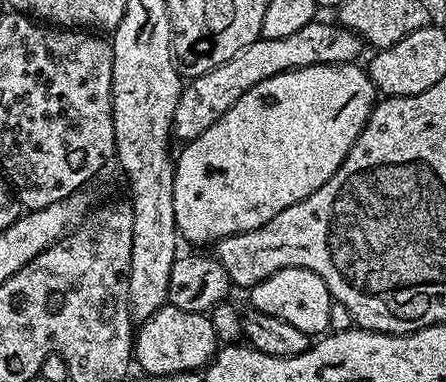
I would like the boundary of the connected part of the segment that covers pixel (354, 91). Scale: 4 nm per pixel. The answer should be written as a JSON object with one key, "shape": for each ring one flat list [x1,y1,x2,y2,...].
{"shape":[[330,63,329,65,302,67,296,71,281,73,277,77,269,77,269,81,261,81,261,85,253,85,253,89,249,89,249,93,242,95,217,122,209,125,209,129,205,129,205,133,201,133,201,137,190,140,184,146,187,148,180,155,178,152,177,158,174,160,173,213,175,214,175,230,186,242,188,239,191,243,211,245,230,235,257,229,261,225,265,225,265,221,273,221,273,217,277,217,277,213,281,213,281,209,289,209,289,205,297,205,297,201,301,201,305,197,309,197,309,193,321,189,321,185,325,185,325,181,329,181,329,177,333,177,333,173,337,173,337,169,345,161,349,149,363,131,363,126,367,124,367,118,371,116,376,102,377,92,371,84,371,79,366,70,355,63]]}

